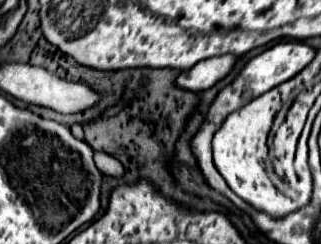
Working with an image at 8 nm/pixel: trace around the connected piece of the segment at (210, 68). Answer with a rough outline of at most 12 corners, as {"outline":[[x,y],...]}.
{"outline":[[236,54],[202,60],[176,82],[208,90],[232,72]]}

